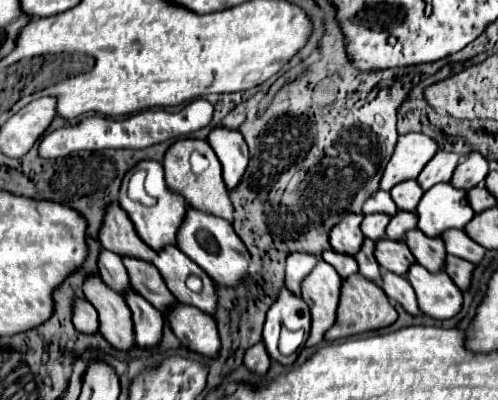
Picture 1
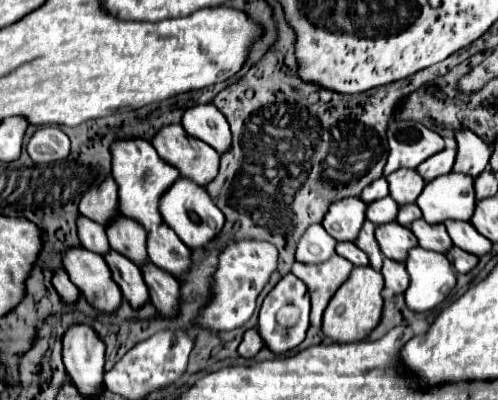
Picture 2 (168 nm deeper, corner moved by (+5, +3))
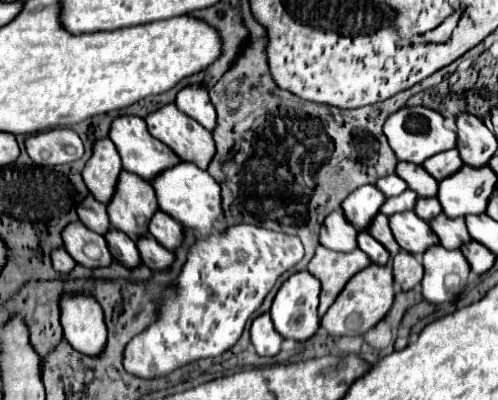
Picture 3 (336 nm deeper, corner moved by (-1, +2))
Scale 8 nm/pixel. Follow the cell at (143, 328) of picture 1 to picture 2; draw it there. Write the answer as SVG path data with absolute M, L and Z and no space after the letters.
M109 250L109 254L105 254L105 262L111 268L113 280L119 284L123 296L129 300L129 304L133 308L141 308L147 300L147 286L141 278L141 268L133 262L129 262L129 258L125 258L123 254L117 254L115 250Z

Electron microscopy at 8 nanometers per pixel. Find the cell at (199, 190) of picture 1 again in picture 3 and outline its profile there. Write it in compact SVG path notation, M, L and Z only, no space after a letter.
M173 103L151 113L145 121L149 133L165 143L181 161L195 163L197 167L203 167L203 171L209 167L211 157L215 155L211 133L183 115Z

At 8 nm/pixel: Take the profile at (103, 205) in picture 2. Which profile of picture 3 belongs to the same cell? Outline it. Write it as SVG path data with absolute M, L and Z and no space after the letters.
M99 139L93 145L93 157L83 169L83 179L99 203L107 205L113 199L121 171L121 159L115 145L109 139Z

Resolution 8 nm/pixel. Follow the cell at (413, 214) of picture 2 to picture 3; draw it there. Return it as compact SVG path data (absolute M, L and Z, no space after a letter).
M431 197L431 199L417 199L417 203L415 203L415 213L419 215L419 219L431 221L435 215L441 213L439 201L437 201L435 197Z

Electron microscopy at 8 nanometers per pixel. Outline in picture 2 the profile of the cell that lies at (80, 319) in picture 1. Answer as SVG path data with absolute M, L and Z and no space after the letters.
M63 268L53 272L53 286L59 292L59 296L65 300L65 304L73 304L79 298L79 290L73 286L69 274Z

